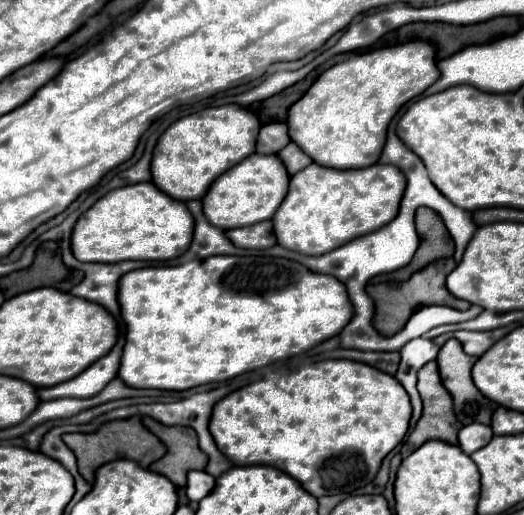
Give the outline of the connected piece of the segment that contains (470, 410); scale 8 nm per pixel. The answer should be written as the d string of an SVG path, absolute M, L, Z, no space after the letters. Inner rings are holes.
M451 338L443 344L443 348L439 350L439 356L437 356L437 364L439 364L439 374L441 374L441 382L443 386L449 390L449 394L453 396L453 410L455 410L455 416L461 424L473 424L473 422L479 422L479 424L489 424L491 420L491 414L495 412L497 404L489 398L485 398L473 384L471 380L471 368L473 364L477 362L477 356L469 356L463 352L461 344Z

